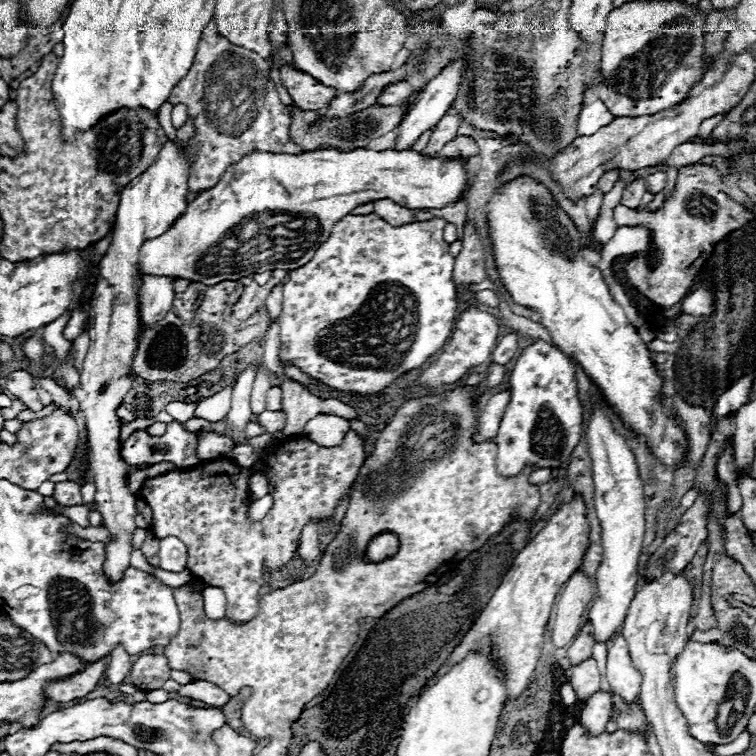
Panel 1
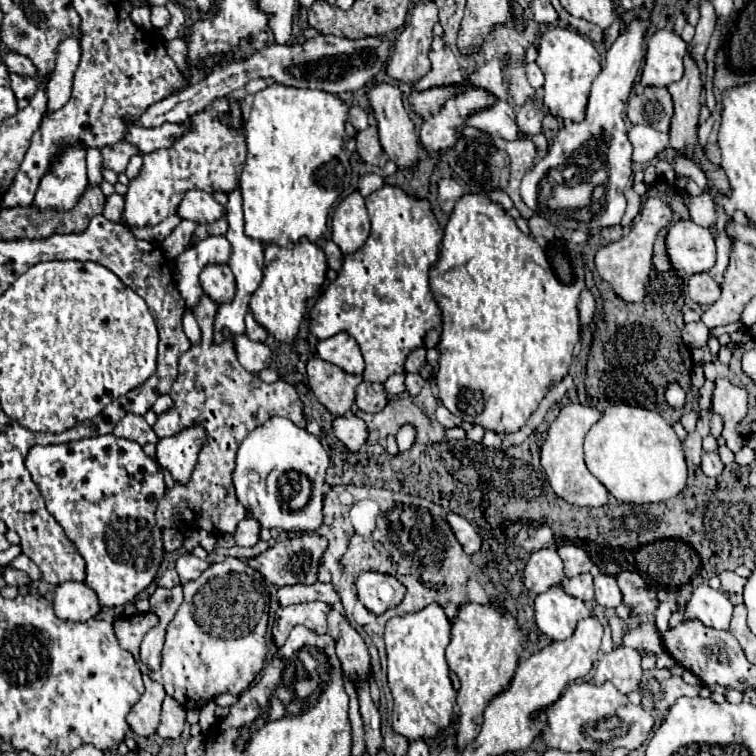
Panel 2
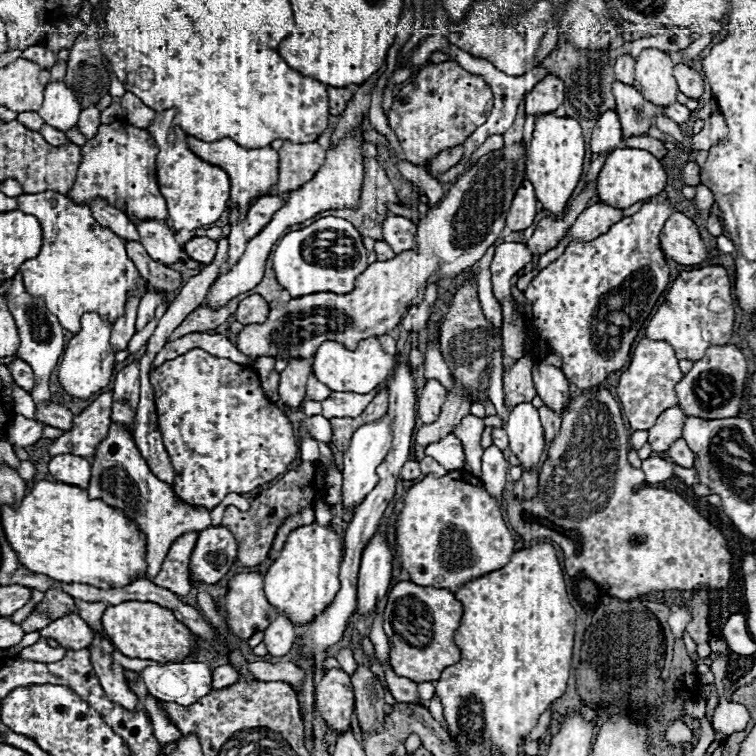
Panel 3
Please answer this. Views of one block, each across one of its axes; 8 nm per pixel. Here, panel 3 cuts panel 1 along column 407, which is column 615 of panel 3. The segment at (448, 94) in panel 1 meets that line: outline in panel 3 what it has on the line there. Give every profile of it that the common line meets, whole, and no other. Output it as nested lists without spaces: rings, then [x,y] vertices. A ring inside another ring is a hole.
[[[608,110],[606,114],[600,116],[600,120],[594,126],[592,140],[590,140],[592,156],[610,154],[620,146],[620,138],[622,138],[622,130],[620,130],[618,116],[614,110]]]

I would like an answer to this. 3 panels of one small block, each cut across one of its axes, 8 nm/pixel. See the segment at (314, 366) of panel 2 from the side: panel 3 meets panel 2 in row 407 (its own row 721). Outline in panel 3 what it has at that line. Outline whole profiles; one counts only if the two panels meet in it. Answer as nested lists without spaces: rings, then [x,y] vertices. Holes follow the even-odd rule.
[[[326,670],[316,686],[316,710],[330,730],[344,734],[350,730],[354,714],[354,692],[350,676],[342,670]]]

